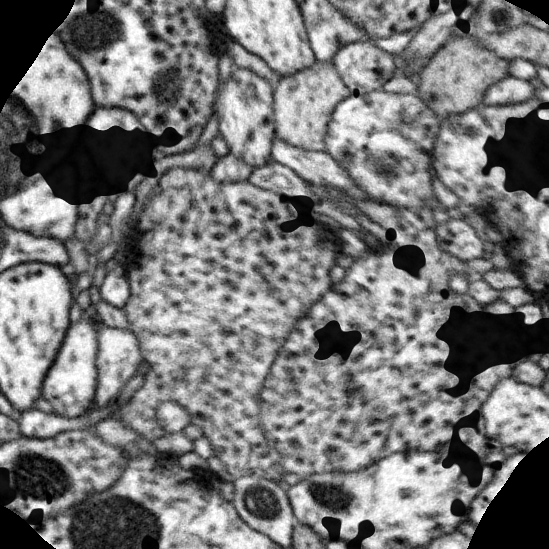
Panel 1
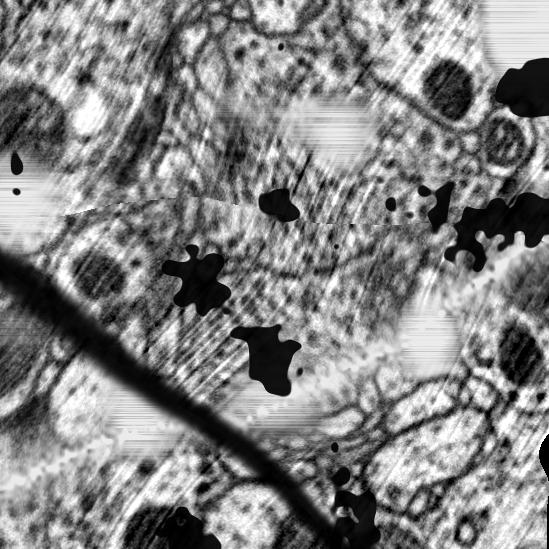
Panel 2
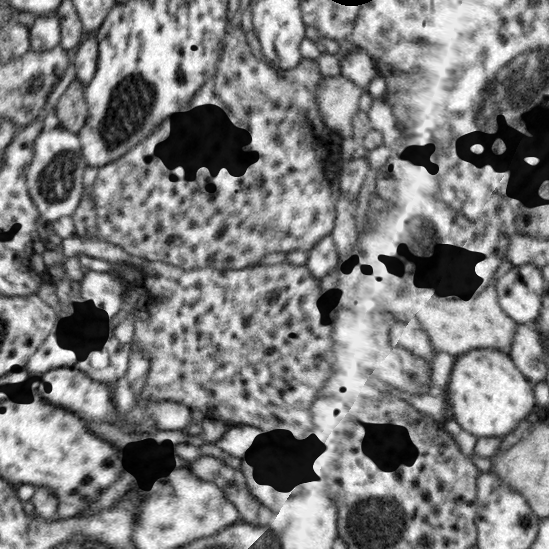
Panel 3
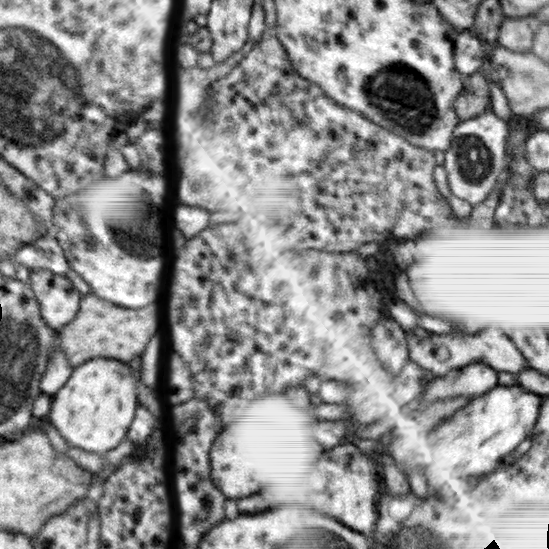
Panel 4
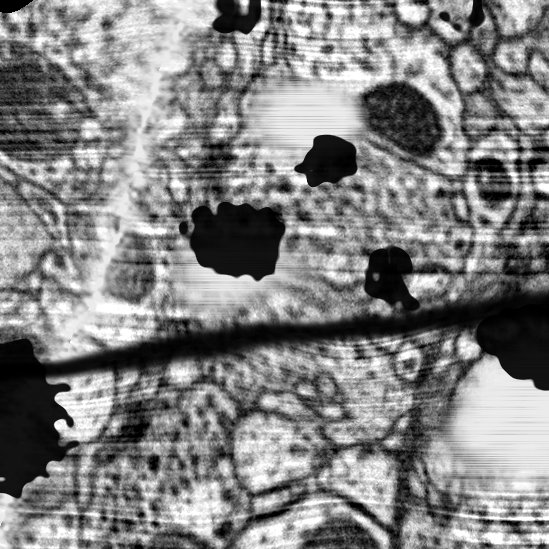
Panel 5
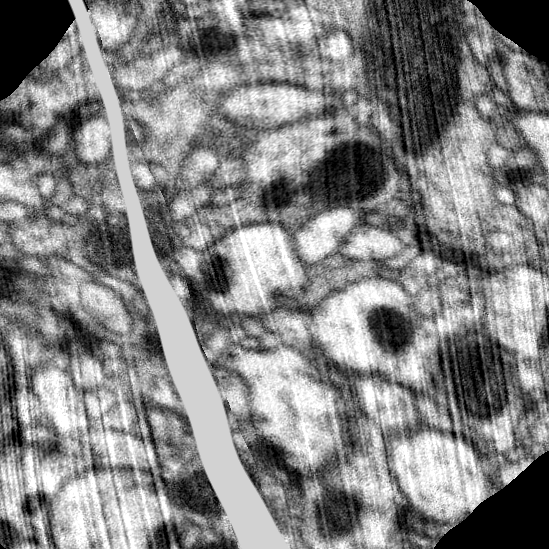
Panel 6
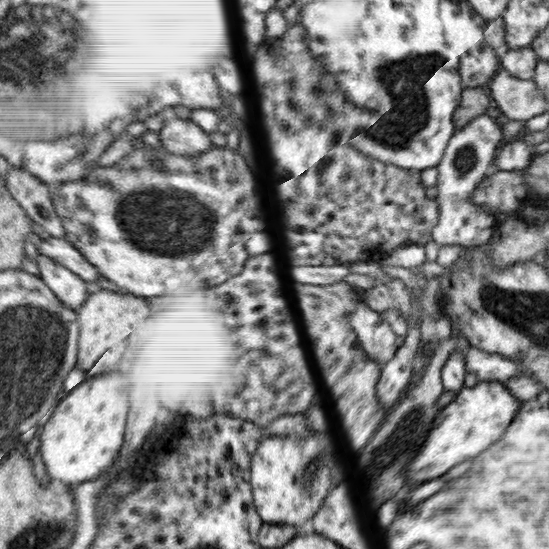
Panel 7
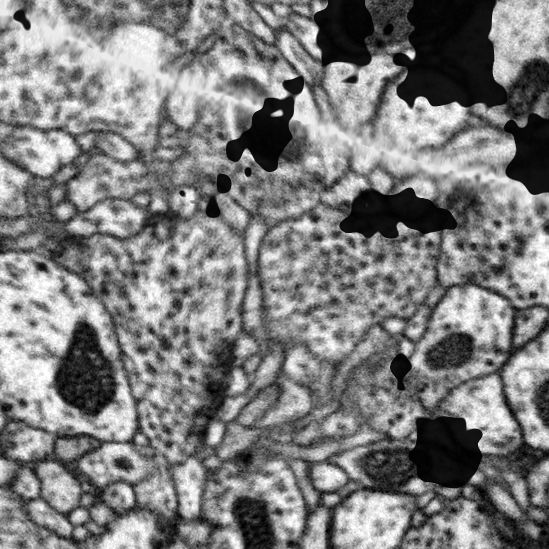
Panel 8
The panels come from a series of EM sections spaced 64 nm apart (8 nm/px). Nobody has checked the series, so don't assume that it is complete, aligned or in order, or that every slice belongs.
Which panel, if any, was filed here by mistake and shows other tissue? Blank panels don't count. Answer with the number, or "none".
6

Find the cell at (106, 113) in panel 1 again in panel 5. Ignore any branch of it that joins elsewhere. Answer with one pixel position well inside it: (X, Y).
(271, 450)

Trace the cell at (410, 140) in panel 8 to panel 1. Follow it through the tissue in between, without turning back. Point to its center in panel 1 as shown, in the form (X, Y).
(266, 20)

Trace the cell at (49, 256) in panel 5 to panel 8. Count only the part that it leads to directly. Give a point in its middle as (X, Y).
(290, 47)

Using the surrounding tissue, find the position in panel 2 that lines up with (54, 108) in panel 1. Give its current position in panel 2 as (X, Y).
(258, 513)

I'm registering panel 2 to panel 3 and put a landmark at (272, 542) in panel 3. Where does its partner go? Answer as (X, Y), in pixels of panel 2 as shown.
(292, 530)

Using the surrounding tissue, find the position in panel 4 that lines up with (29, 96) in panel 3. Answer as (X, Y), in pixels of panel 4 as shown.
(522, 88)

